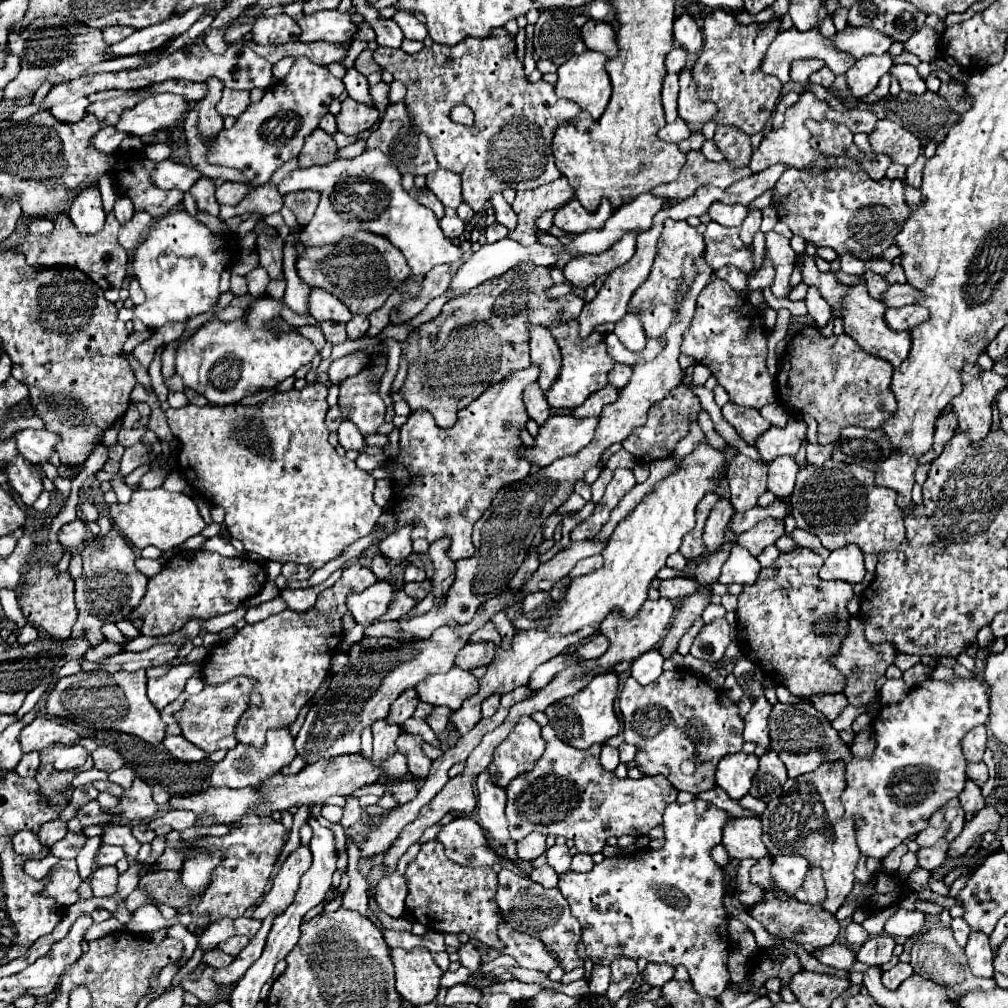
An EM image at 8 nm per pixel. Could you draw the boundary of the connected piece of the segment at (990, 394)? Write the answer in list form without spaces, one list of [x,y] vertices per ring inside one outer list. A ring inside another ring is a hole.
[[[966,364],[966,368],[962,370],[962,392],[960,396],[956,396],[952,406],[954,406],[954,414],[960,420],[958,432],[968,432],[970,442],[980,442],[990,432],[992,404],[996,394],[1002,392],[1002,388],[1006,388],[1006,378],[994,374],[992,370],[982,370],[978,364]]]

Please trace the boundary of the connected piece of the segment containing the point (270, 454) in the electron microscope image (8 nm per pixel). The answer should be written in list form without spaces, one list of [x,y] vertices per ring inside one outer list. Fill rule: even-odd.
[[[311,369],[306,375],[308,386],[302,388],[302,390],[288,390],[288,392],[282,392],[282,394],[276,394],[276,396],[270,396],[264,404],[260,406],[184,406],[184,408],[168,408],[166,410],[166,416],[168,416],[168,424],[170,424],[170,430],[172,434],[178,438],[180,442],[180,450],[178,450],[178,468],[184,472],[188,484],[192,484],[198,492],[202,492],[202,496],[206,500],[210,500],[210,504],[216,504],[216,506],[222,506],[226,510],[226,528],[230,530],[232,538],[240,540],[244,544],[244,548],[248,552],[256,552],[260,554],[262,558],[266,560],[278,560],[278,562],[296,562],[296,564],[304,564],[304,566],[312,566],[312,568],[320,568],[324,566],[326,562],[338,558],[346,546],[350,546],[354,540],[362,538],[362,536],[368,536],[380,514],[382,514],[382,508],[378,508],[372,500],[372,490],[374,490],[374,478],[360,470],[352,460],[348,460],[346,456],[338,456],[338,452],[330,446],[328,442],[328,428],[324,424],[324,418],[326,418],[326,412],[328,412],[328,402],[326,402],[326,396],[328,396],[328,388],[326,384],[313,384],[313,380],[316,376],[316,369]]]

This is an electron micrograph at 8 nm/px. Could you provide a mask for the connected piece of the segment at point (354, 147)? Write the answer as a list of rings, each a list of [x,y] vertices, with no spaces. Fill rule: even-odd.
[[[358,140],[358,142],[354,142],[354,144],[346,146],[346,148],[342,148],[336,156],[346,160],[346,158],[354,158],[354,156],[358,156],[358,154],[362,154],[362,152],[364,152],[364,142],[360,142],[360,140]]]

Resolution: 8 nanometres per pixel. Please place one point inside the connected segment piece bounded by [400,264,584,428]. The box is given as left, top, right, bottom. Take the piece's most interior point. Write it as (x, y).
(480, 338)

